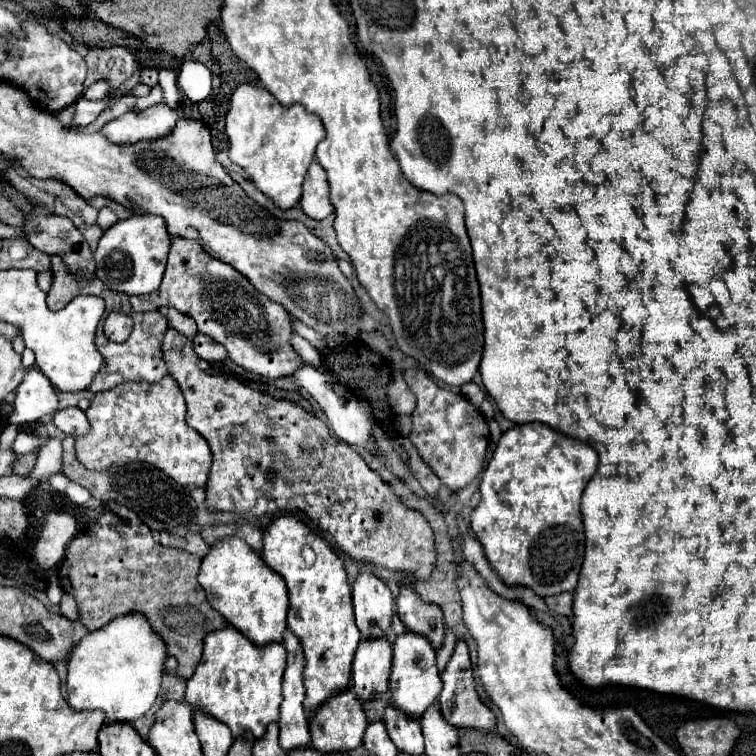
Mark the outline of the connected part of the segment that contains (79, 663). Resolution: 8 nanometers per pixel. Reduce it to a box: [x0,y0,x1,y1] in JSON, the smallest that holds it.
[68,614,166,722]

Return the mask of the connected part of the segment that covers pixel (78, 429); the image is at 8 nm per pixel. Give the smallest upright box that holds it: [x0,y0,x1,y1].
[54,408,88,436]

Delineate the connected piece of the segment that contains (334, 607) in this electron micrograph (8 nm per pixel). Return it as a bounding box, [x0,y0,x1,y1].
[262,514,362,712]

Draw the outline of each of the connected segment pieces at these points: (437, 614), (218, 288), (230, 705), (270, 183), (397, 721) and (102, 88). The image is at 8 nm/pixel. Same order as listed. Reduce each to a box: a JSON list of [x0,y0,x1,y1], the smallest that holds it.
[[396,584,444,650],[130,238,302,378],[186,624,286,738],[226,84,326,210],[384,704,424,754],[84,82,110,100]]

